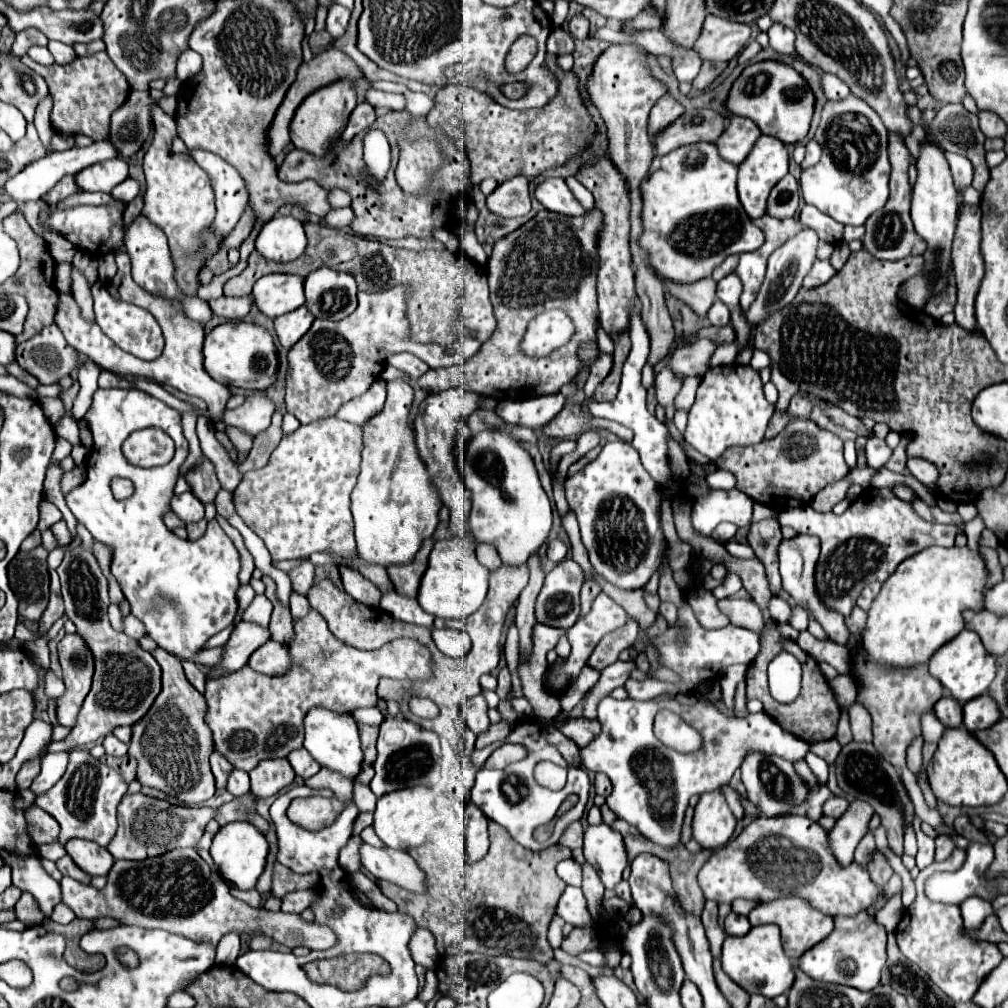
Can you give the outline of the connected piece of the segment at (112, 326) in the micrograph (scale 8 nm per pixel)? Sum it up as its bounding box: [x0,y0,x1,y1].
[92,283,164,359]

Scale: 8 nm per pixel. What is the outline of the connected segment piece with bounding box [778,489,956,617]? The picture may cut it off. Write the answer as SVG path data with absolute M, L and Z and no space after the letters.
M864 489L862 497L858 497L858 501L854 501L842 515L834 515L832 511L830 513L818 513L806 505L806 507L794 507L794 509L782 511L778 521L782 527L792 527L796 533L816 535L820 539L822 553L820 553L820 559L816 563L816 573L814 573L816 593L818 593L820 601L830 611L836 611L844 617L848 617L852 613L856 599L858 599L858 593L868 583L872 583L872 581L884 583L904 559L912 557L914 553L926 549L930 545L952 547L954 545L954 533L956 533L954 525L932 525L932 523L922 521L912 511L912 505L894 497L894 493L890 489Z

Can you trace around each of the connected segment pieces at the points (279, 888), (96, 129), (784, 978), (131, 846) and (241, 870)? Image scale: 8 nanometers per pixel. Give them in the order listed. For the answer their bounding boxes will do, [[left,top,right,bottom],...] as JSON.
[[272,863,318,897],[22,51,130,141],[722,925,794,999],[108,793,214,861],[210,821,270,889]]

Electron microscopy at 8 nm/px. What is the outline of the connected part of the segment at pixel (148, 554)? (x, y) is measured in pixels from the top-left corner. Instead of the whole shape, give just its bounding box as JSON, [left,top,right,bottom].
[66,389,240,661]

